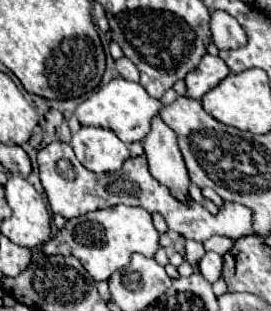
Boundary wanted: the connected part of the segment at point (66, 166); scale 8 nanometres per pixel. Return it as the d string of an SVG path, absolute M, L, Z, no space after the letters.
M51 142L51 144L47 144L45 148L39 150L37 164L39 164L41 186L45 190L49 208L51 208L53 214L61 214L65 220L87 214L87 212L93 212L93 210L109 208L109 206L115 206L115 204L127 204L127 206L141 206L141 208L149 210L151 214L161 212L165 216L165 220L167 220L169 230L179 232L181 236L193 238L193 240L199 240L199 242L205 242L213 234L229 236L233 240L239 240L239 238L243 238L247 234L253 234L251 210L247 206L235 204L235 202L225 202L225 206L219 210L219 214L213 216L193 200L189 200L187 204L181 204L165 186L161 186L149 174L145 156L125 160L123 168L117 170L117 172L95 174L95 172L89 172L75 158L75 152L73 152L73 148L69 144Z

